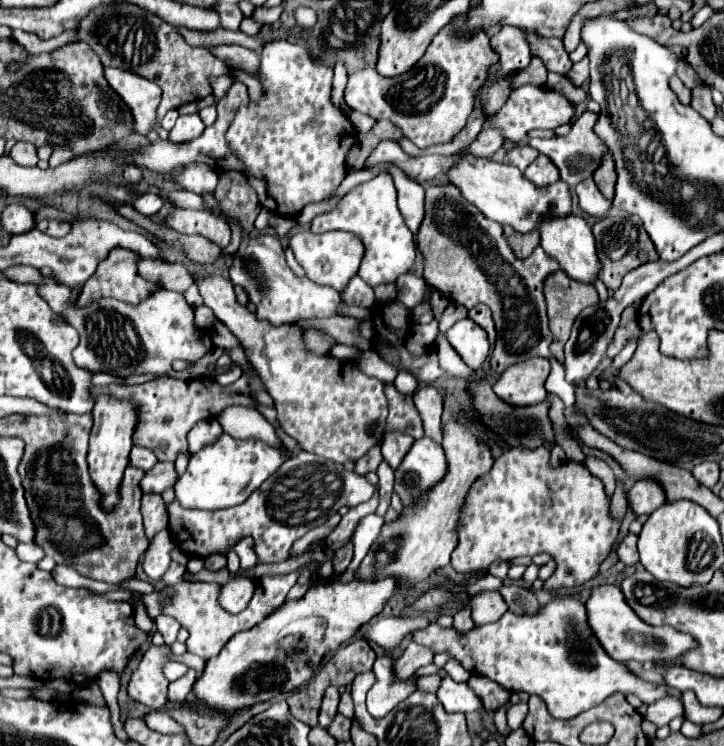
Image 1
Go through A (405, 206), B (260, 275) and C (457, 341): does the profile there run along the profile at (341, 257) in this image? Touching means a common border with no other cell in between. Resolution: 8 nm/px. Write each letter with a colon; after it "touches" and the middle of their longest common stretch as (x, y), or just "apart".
A: apart
B: touches (323, 284)
C: apart

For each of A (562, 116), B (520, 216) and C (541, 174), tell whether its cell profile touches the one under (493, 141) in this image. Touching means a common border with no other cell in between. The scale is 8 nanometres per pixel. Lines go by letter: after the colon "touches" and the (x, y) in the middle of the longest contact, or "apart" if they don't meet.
A: touches (496, 128)
B: touches (478, 157)
C: apart

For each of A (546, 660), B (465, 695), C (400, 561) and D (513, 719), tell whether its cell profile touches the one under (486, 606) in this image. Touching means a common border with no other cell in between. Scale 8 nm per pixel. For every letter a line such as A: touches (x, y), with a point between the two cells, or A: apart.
A: touches (492, 621)
B: apart
C: apart
D: apart

